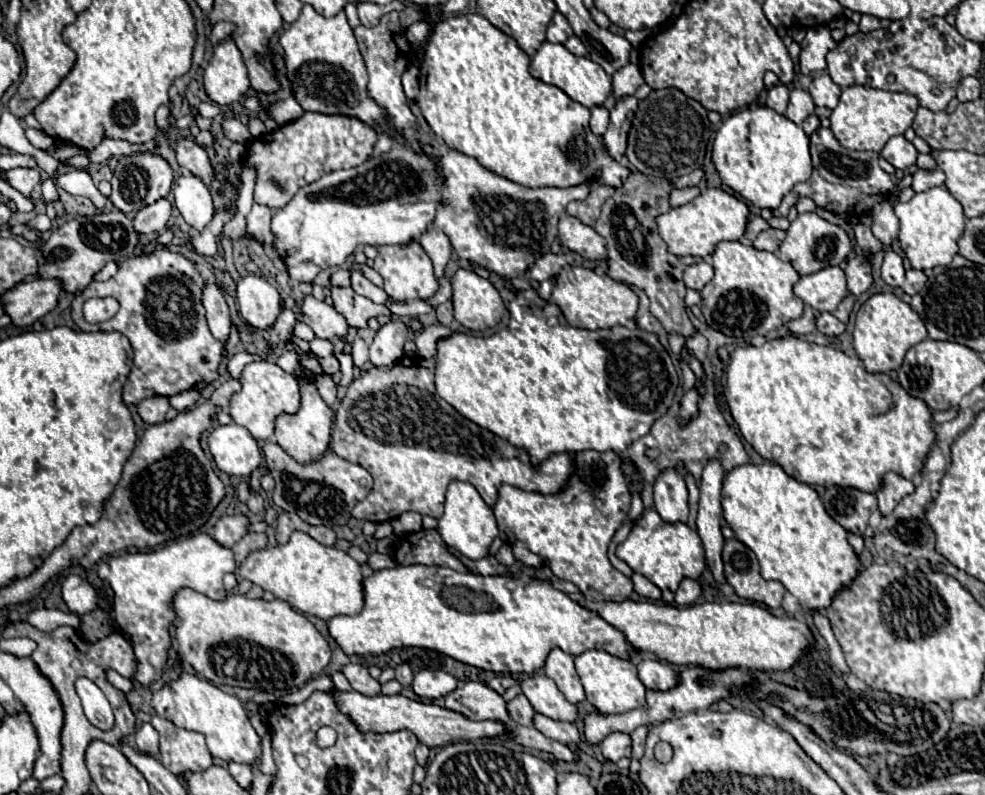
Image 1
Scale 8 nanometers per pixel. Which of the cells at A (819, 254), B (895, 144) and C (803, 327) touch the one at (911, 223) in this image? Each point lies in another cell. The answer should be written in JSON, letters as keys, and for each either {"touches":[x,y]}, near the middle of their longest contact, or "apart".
{"A":"apart","B":"apart","C":"apart"}

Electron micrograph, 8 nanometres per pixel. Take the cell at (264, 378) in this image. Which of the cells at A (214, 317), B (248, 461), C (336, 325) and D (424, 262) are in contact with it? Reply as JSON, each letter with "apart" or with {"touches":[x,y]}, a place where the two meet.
{"A":"apart","B":{"touches":[246,429]},"C":"apart","D":"apart"}

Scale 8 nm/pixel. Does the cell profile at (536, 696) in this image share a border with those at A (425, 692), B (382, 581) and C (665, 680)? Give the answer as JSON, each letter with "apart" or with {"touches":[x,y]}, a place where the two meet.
{"A":"apart","B":{"touches":[530,674]},"C":"apart"}

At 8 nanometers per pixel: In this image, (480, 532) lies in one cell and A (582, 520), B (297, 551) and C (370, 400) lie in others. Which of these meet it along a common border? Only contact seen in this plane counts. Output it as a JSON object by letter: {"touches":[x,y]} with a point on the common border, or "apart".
{"A":{"touches":[495,520]},"B":"apart","C":{"touches":[472,485]}}

